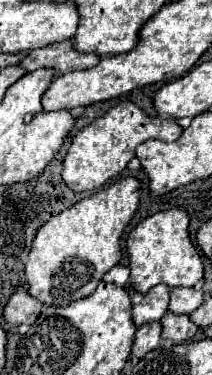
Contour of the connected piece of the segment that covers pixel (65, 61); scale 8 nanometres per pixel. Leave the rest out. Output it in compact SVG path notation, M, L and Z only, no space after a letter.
M66 39L56 45L46 45L44 49L34 49L26 59L20 61L20 67L26 71L52 67L62 75L68 71L94 67L100 63L100 59L102 57L96 57L96 53L76 53L76 49L72 49L72 39Z

